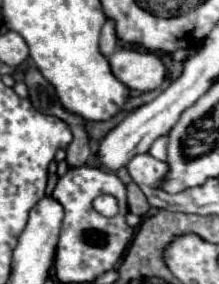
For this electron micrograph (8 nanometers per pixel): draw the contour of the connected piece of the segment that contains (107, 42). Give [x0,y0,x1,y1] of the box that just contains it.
[100,19,118,57]

